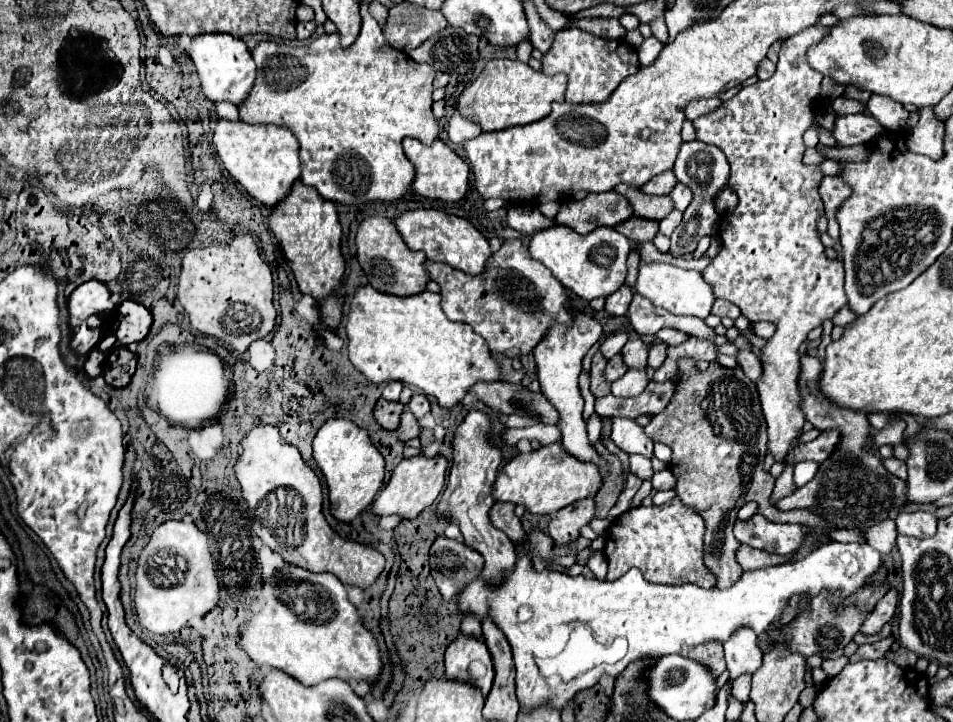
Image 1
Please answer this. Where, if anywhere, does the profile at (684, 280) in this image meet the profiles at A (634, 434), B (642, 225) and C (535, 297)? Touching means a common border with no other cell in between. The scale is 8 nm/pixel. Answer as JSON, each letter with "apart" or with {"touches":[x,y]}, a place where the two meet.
{"A":"apart","B":"apart","C":"apart"}

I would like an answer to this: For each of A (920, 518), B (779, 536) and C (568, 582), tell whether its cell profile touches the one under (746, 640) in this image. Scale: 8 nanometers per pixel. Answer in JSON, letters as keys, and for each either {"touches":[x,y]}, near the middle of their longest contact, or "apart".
{"A":"apart","B":"apart","C":{"touches":[742,627]}}

